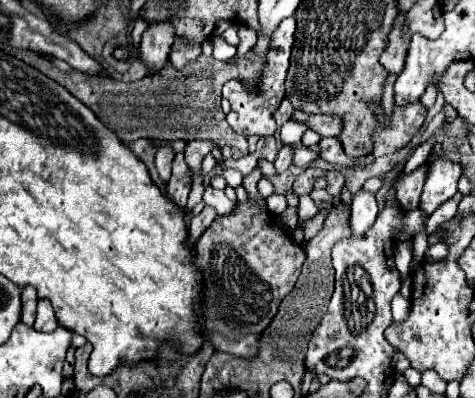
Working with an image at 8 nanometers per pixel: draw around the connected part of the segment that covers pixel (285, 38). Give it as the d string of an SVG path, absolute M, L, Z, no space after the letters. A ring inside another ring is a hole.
M286 18L280 28L274 34L272 40L272 50L266 56L266 68L262 70L262 84L260 94L252 94L244 88L244 84L240 80L228 80L222 88L222 96L230 102L232 110L228 114L228 124L244 136L250 134L258 134L258 136L270 136L276 132L276 122L274 122L274 112L280 106L282 98L284 98L284 80L286 80L286 72L290 66L290 52L292 52L292 42L294 42L294 34L296 34L296 18Z

